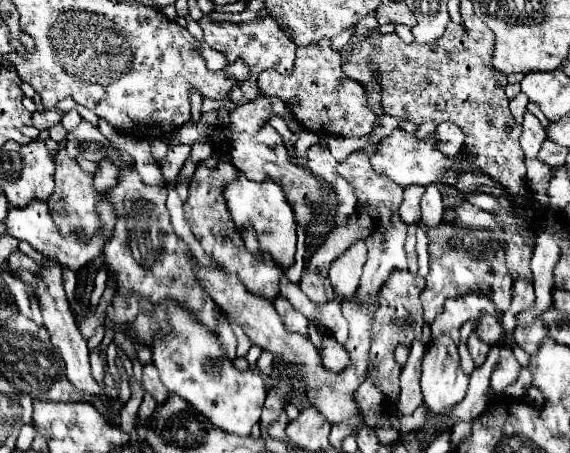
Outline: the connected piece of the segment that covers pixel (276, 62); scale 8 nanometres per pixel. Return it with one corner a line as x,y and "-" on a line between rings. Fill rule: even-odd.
202,16
202,20
198,22
203,30
204,42
211,48
222,52
226,56
228,62
234,62
236,58
242,58
248,62
250,70
252,70
252,78
242,82
240,86
234,86
232,92
228,94
230,100
234,100
234,104
246,104
252,102
254,98
258,98
258,86
256,86
256,78
262,70
266,68
274,68
282,74
290,74
292,72
292,64
294,64
294,52
296,46
294,42
290,42
284,32
278,28
276,20
266,16
264,20
252,20
246,24
232,24
232,22
212,22
206,16

